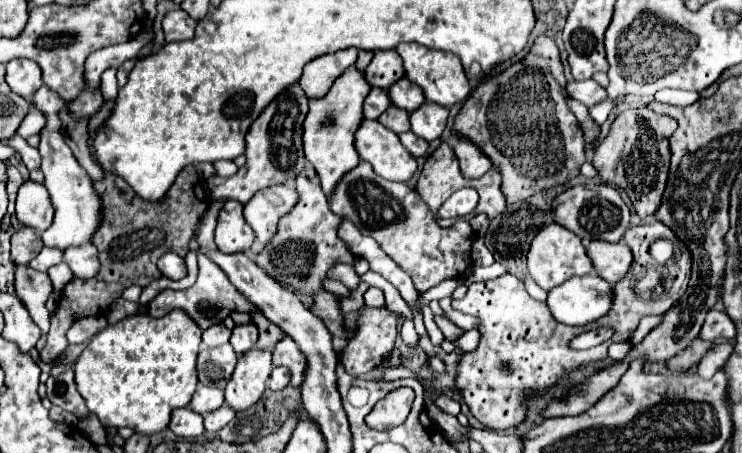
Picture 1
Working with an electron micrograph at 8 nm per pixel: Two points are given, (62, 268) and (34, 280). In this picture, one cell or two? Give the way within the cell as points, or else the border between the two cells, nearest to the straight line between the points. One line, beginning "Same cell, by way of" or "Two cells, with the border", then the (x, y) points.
Two cells, with the border (47, 272), (49, 278), (52, 280), (53, 292)

